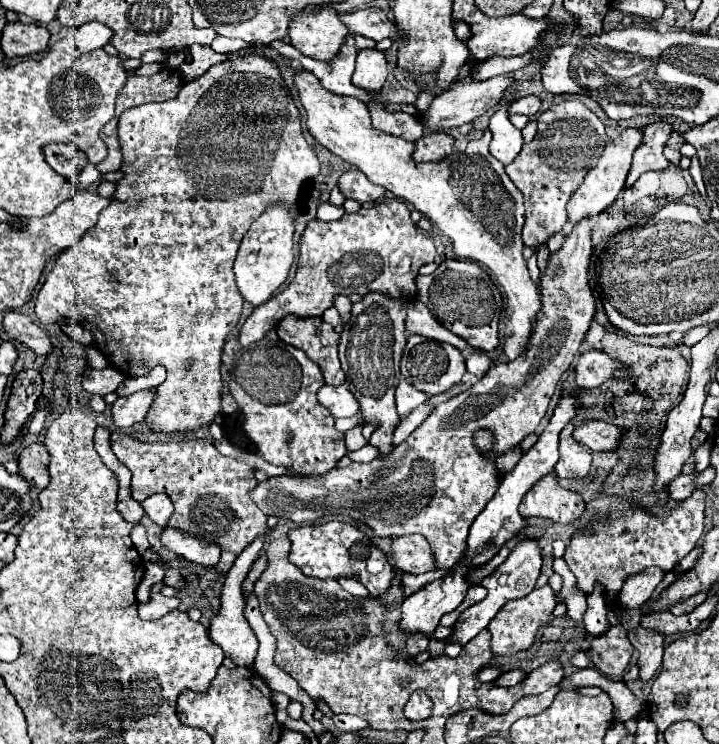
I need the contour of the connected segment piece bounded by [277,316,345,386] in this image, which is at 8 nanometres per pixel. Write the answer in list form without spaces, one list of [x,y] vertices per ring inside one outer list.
[[[289,316],[277,324],[277,336],[283,342],[301,348],[321,368],[325,384],[339,386],[345,382],[345,374],[337,358],[339,334],[333,326],[325,324],[321,318],[305,318],[295,322],[295,318]]]

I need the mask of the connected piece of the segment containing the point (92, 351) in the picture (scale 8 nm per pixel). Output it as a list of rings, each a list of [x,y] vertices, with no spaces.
[[[95,346],[85,348],[85,362],[87,362],[89,368],[105,368],[105,366],[109,366],[109,360]]]

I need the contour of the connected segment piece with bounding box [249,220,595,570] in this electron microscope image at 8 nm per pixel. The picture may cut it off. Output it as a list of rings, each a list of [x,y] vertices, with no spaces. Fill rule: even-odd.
[[[581,220],[571,234],[567,234],[561,250],[549,256],[547,272],[541,276],[539,292],[543,310],[537,314],[537,326],[533,326],[533,342],[529,342],[529,350],[525,358],[517,358],[517,362],[495,364],[487,370],[487,374],[471,386],[469,392],[463,392],[449,402],[437,406],[427,420],[417,426],[405,442],[401,442],[387,456],[377,456],[369,464],[351,462],[347,468],[333,468],[329,474],[321,478],[295,478],[295,476],[271,476],[265,482],[259,482],[249,494],[251,500],[267,514],[277,518],[287,518],[291,522],[315,522],[325,516],[351,516],[353,520],[363,522],[371,528],[377,538],[397,538],[407,534],[421,534],[427,538],[435,568],[453,568],[467,552],[467,536],[473,520],[481,514],[485,504],[493,498],[499,488],[501,472],[495,466],[495,458],[519,446],[519,442],[533,434],[539,426],[541,418],[547,412],[549,400],[563,372],[571,366],[585,332],[595,316],[595,298],[589,288],[589,256],[591,256],[591,222]],[[479,430],[487,430],[493,436],[493,448],[489,452],[481,452],[473,444],[473,436]]]

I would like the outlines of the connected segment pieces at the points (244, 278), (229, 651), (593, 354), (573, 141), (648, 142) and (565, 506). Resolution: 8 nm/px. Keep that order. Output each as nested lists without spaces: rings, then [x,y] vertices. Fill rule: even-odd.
[[[279,202],[271,206],[263,218],[257,218],[251,224],[251,230],[243,236],[233,272],[235,272],[235,284],[243,296],[245,302],[249,302],[253,308],[267,302],[271,294],[287,280],[289,268],[293,264],[293,232],[295,232],[295,220],[293,216],[281,206]]]
[[[263,534],[261,538],[257,538],[255,542],[251,542],[235,560],[235,564],[231,566],[231,570],[227,572],[227,580],[225,580],[225,586],[223,586],[223,592],[221,592],[221,610],[219,614],[211,620],[211,626],[209,626],[209,636],[213,638],[213,642],[217,642],[225,656],[229,656],[237,666],[251,666],[255,656],[257,656],[257,636],[253,634],[249,622],[245,620],[245,598],[243,598],[243,592],[241,592],[241,582],[243,578],[247,576],[247,572],[251,570],[255,558],[259,556],[259,550],[263,546],[263,540],[265,540],[267,534]]]
[[[599,350],[583,352],[577,366],[575,366],[575,384],[581,390],[597,388],[609,378],[625,378],[625,372],[621,370],[621,364],[617,360],[611,360],[607,354]]]
[[[565,100],[539,114],[537,136],[533,142],[523,146],[519,156],[509,166],[505,166],[507,176],[513,180],[525,200],[525,246],[537,252],[549,242],[553,234],[565,228],[565,202],[569,200],[569,194],[577,190],[587,170],[597,164],[597,158],[601,156],[601,150],[607,146],[607,142],[609,138],[605,134],[603,122],[579,100]]]
[[[656,120],[643,128],[643,140],[639,144],[639,150],[635,150],[633,154],[633,164],[629,168],[627,182],[621,192],[625,192],[625,188],[629,188],[641,174],[649,170],[659,172],[671,166],[671,162],[663,156],[663,144],[674,130],[673,126],[663,120]]]
[[[547,474],[523,496],[519,504],[519,514],[523,518],[543,516],[559,524],[571,524],[581,518],[585,506],[587,504],[577,492],[565,490],[557,482],[555,474]]]

